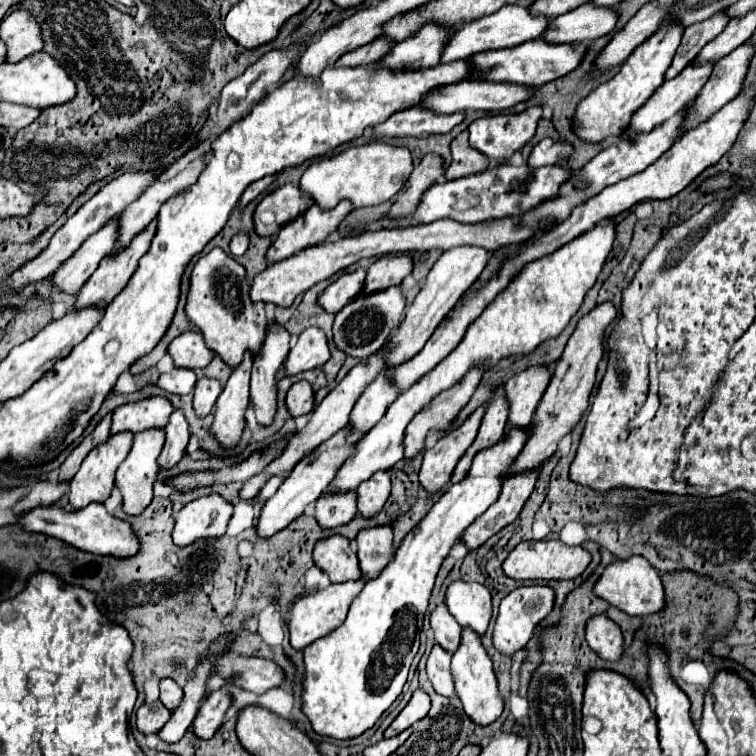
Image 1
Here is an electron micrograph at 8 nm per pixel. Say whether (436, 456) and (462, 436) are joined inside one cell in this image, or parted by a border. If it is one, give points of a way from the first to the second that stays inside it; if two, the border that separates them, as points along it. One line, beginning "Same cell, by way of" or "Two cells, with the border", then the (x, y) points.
Same cell, by way of (452, 451)

